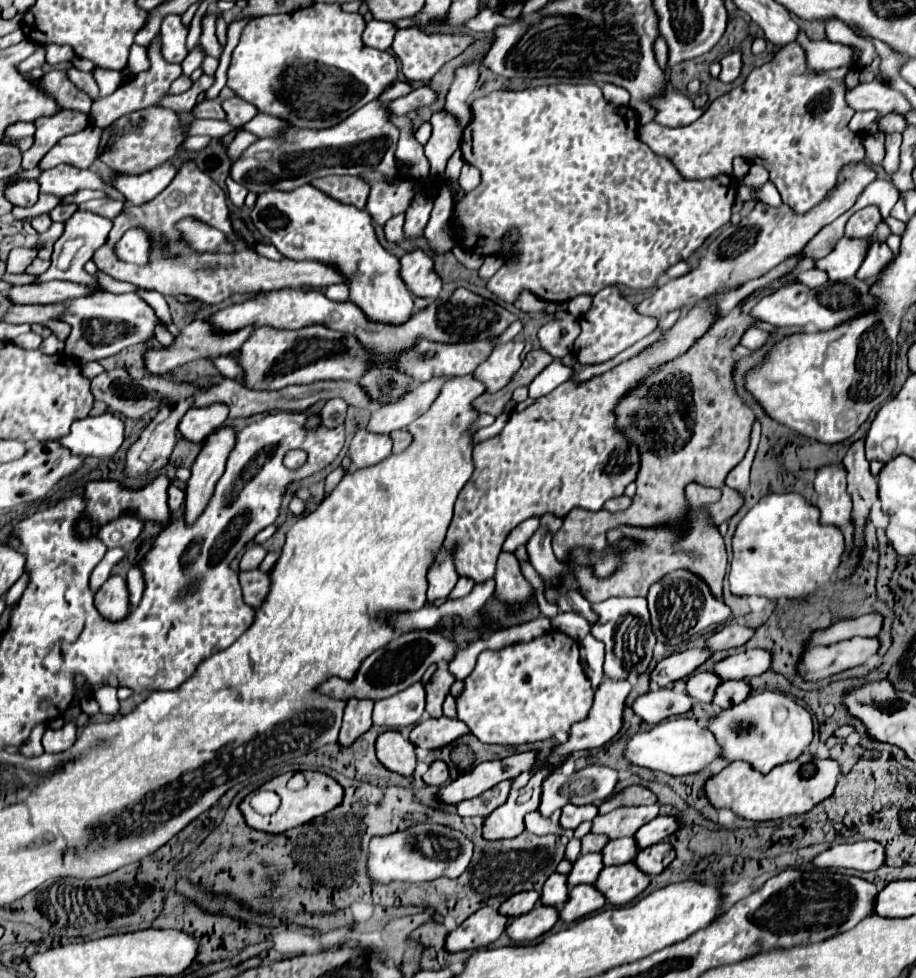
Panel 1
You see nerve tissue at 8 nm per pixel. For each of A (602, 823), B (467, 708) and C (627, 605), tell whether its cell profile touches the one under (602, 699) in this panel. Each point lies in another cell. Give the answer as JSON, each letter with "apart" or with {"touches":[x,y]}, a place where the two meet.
{"A":"apart","B":{"touches":[588,711]},"C":{"touches":[614,678]}}

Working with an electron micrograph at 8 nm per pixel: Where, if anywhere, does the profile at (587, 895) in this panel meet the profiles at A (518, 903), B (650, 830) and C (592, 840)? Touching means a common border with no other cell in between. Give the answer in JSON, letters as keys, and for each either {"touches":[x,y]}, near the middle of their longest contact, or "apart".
{"A":"apart","B":"apart","C":"apart"}

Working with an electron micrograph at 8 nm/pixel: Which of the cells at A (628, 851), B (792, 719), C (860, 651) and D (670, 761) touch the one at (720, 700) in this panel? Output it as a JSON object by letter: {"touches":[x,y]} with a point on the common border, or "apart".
{"A":"apart","B":{"touches":[735,704]},"C":"apart","D":"apart"}

